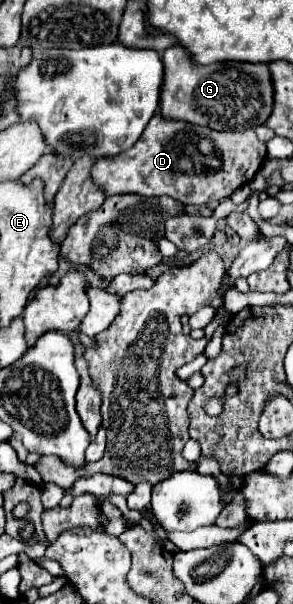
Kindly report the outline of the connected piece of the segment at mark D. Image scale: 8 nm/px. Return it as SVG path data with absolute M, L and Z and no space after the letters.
M155 114L147 128L143 130L139 142L127 154L119 154L119 158L101 158L91 168L91 178L95 186L103 190L105 196L115 194L139 194L139 196L171 196L183 204L207 204L213 200L229 198L237 188L251 182L257 174L257 170L263 166L263 160L267 158L267 148L263 142L257 140L255 130L245 132L215 132L211 128L195 126L189 122L177 122L177 120L163 120L161 114Z

